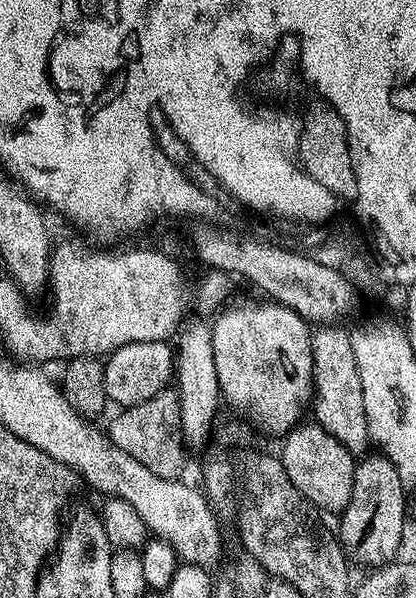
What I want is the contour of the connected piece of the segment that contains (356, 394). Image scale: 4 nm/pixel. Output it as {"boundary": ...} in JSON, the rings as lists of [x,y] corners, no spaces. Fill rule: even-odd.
{"boundary":[[[321,326],[313,332],[313,402],[312,419],[331,438],[339,438],[354,458],[371,448],[367,430],[367,410],[363,410],[363,382],[355,362],[355,350],[350,329],[345,326]]]}

